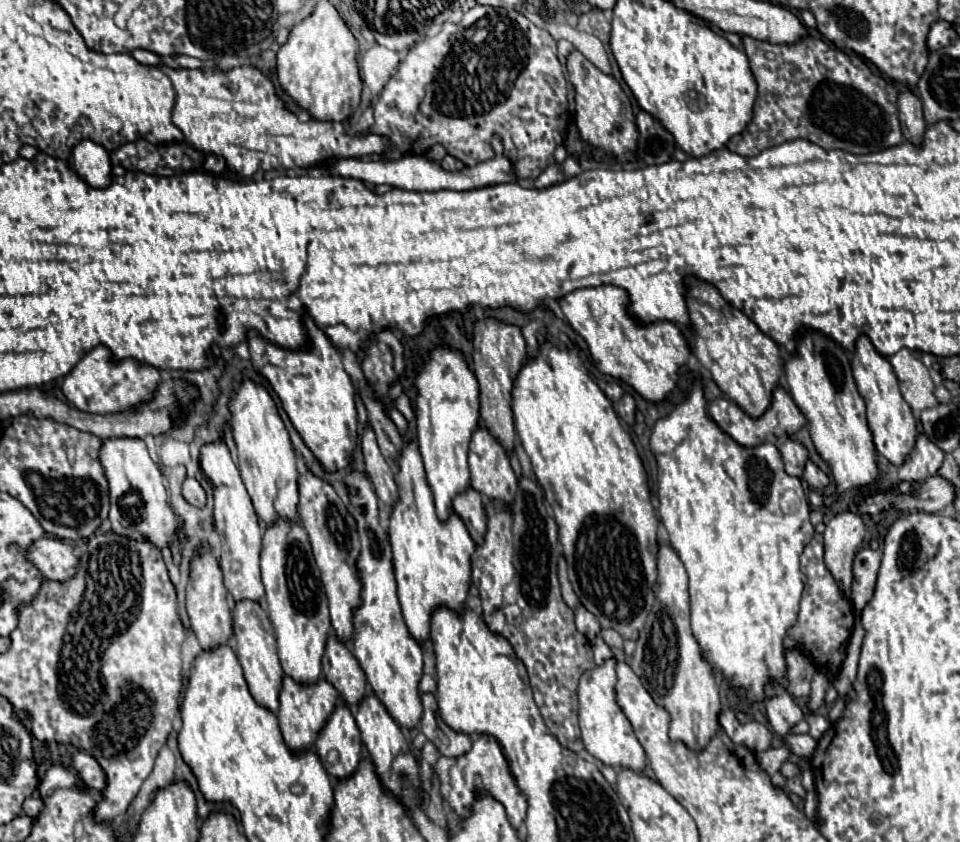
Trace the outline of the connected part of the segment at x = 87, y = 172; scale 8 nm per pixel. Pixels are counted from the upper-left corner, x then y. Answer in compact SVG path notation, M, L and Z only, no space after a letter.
M82 141L80 145L74 147L70 165L74 165L76 173L88 185L94 187L110 185L110 157L102 145L94 141Z

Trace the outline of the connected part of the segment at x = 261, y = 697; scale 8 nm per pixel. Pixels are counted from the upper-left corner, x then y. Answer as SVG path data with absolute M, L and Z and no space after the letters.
M240 601L236 603L234 609L234 639L236 639L236 655L238 661L244 669L244 679L248 683L248 689L252 693L252 697L256 699L258 705L266 707L272 713L278 713L280 707L280 689L282 689L282 667L280 667L280 659L278 659L278 649L276 649L276 637L274 637L274 629L268 621L268 615L264 611L264 607L260 603L252 603L252 601Z

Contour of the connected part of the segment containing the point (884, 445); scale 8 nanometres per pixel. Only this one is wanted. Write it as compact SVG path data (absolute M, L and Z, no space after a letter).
M860 337L856 341L852 371L854 371L858 391L866 401L868 425L870 425L870 431L874 435L874 445L876 445L878 453L884 459L888 459L894 467L904 465L908 455L914 451L916 437L918 437L918 427L916 427L916 419L914 419L912 411L910 411L910 405L906 405L906 401L900 393L900 385L898 385L898 379L894 375L892 365L888 363L886 357L882 357L874 349L874 345L870 343L868 337Z

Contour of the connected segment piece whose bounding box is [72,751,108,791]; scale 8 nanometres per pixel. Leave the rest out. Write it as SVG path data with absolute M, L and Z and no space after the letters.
M80 751L80 753L72 755L72 761L74 761L74 769L80 773L82 781L90 789L98 789L98 791L106 789L106 785L108 785L106 783L106 773L104 773L104 769L100 767L100 763L92 755Z

